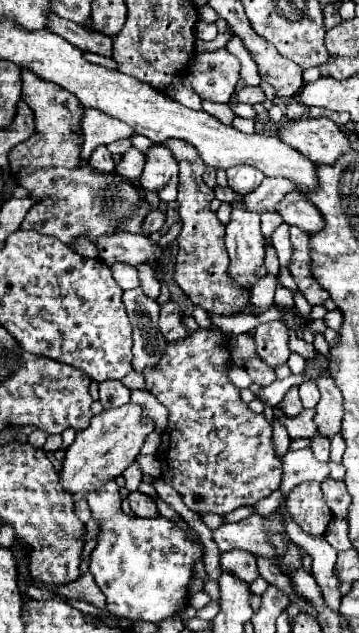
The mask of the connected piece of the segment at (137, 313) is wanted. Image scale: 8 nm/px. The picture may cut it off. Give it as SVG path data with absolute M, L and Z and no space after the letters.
M132 288L122 294L122 302L126 304L128 318L132 322L132 338L134 338L134 360L132 366L136 372L144 374L146 368L156 366L166 350L166 340L158 330L158 312L160 306L156 300L148 298L142 288Z

